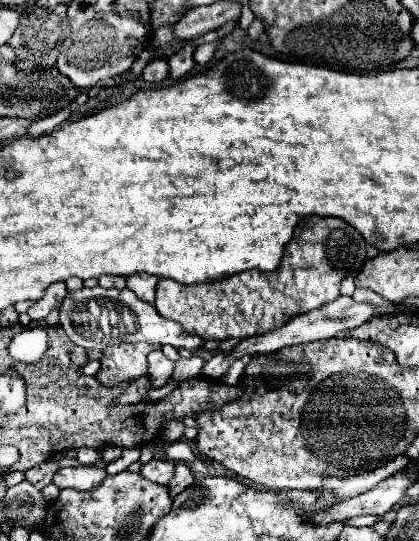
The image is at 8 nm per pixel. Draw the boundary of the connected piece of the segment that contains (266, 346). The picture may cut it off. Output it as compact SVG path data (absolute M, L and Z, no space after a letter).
M338 297L336 301L320 307L320 309L314 309L310 313L302 313L302 315L296 315L292 317L284 327L280 329L274 329L274 331L268 331L268 333L262 333L262 335L254 335L254 337L248 337L244 341L240 341L228 355L224 355L222 351L218 351L210 361L204 363L204 369L202 369L202 375L210 377L210 379L222 379L228 369L232 367L232 363L236 359L242 359L244 355L252 357L252 355L268 355L268 353L276 353L280 351L282 347L290 347L290 345L302 345L302 343L310 343L310 341L320 341L320 339L330 339L330 337L336 337L338 331L350 331L350 329L356 329L360 327L364 321L368 321L370 317L374 317L374 307L368 305L368 303L356 303L352 297Z

